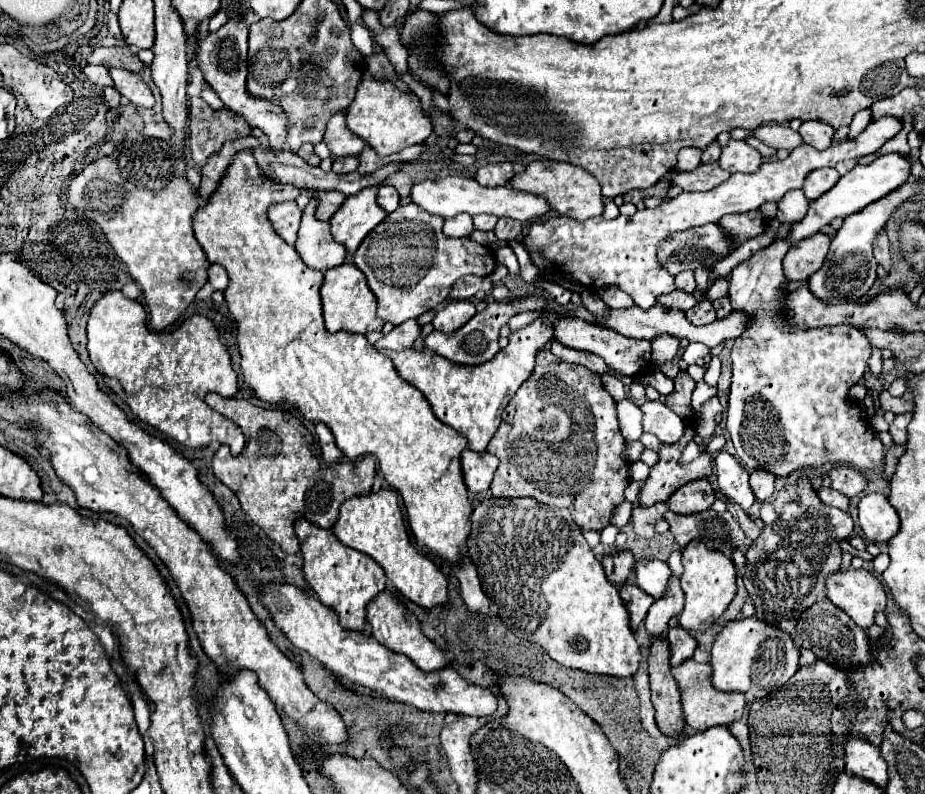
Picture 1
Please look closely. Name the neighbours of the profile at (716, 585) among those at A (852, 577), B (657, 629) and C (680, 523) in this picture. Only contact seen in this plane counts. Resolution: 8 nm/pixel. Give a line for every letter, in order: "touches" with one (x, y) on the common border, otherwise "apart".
A: apart
B: touches (683, 596)
C: touches (708, 547)

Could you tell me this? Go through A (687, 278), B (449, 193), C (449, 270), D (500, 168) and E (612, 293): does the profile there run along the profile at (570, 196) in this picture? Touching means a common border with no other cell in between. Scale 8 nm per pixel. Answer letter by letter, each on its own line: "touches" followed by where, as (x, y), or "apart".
A: apart
B: touches (530, 193)
C: apart
D: touches (514, 175)
E: apart

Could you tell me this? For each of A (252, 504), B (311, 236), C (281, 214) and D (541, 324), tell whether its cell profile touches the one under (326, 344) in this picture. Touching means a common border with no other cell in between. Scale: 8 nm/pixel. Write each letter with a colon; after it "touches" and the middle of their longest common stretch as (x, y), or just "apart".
A: touches (362, 456)
B: touches (304, 261)
C: touches (272, 224)
D: touches (427, 400)

